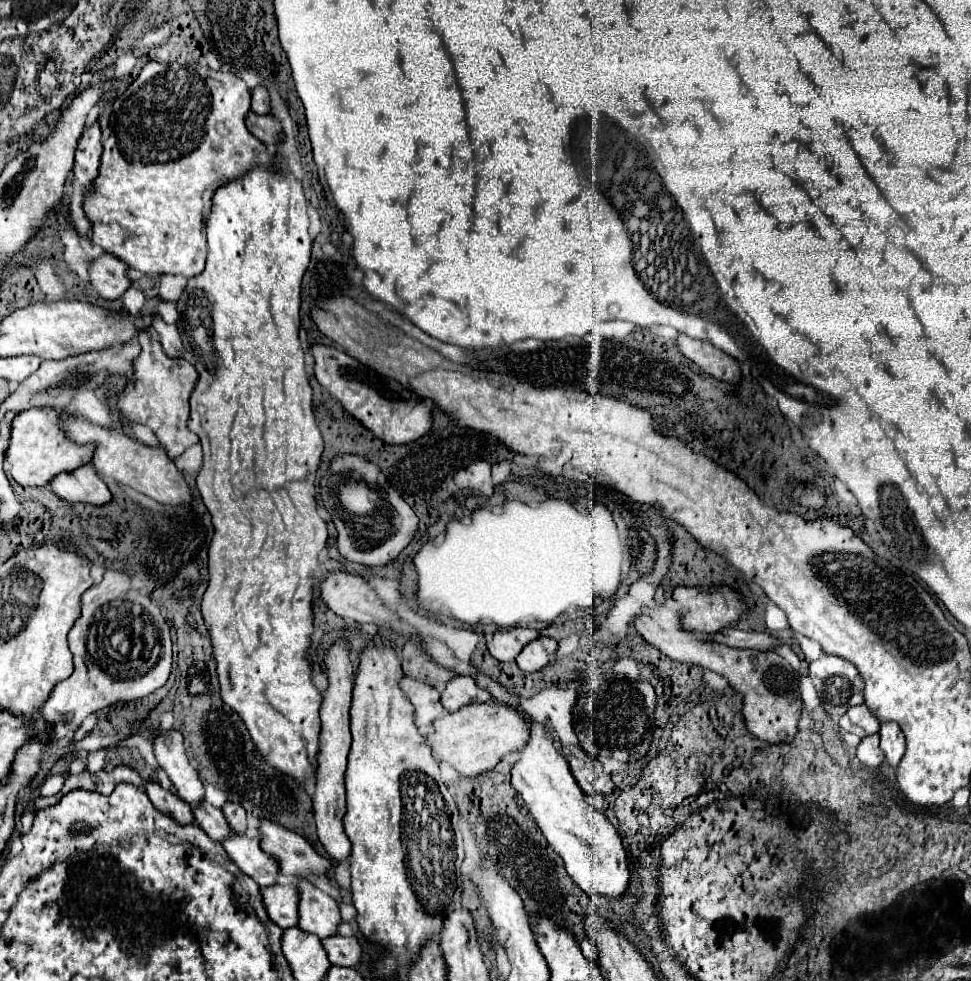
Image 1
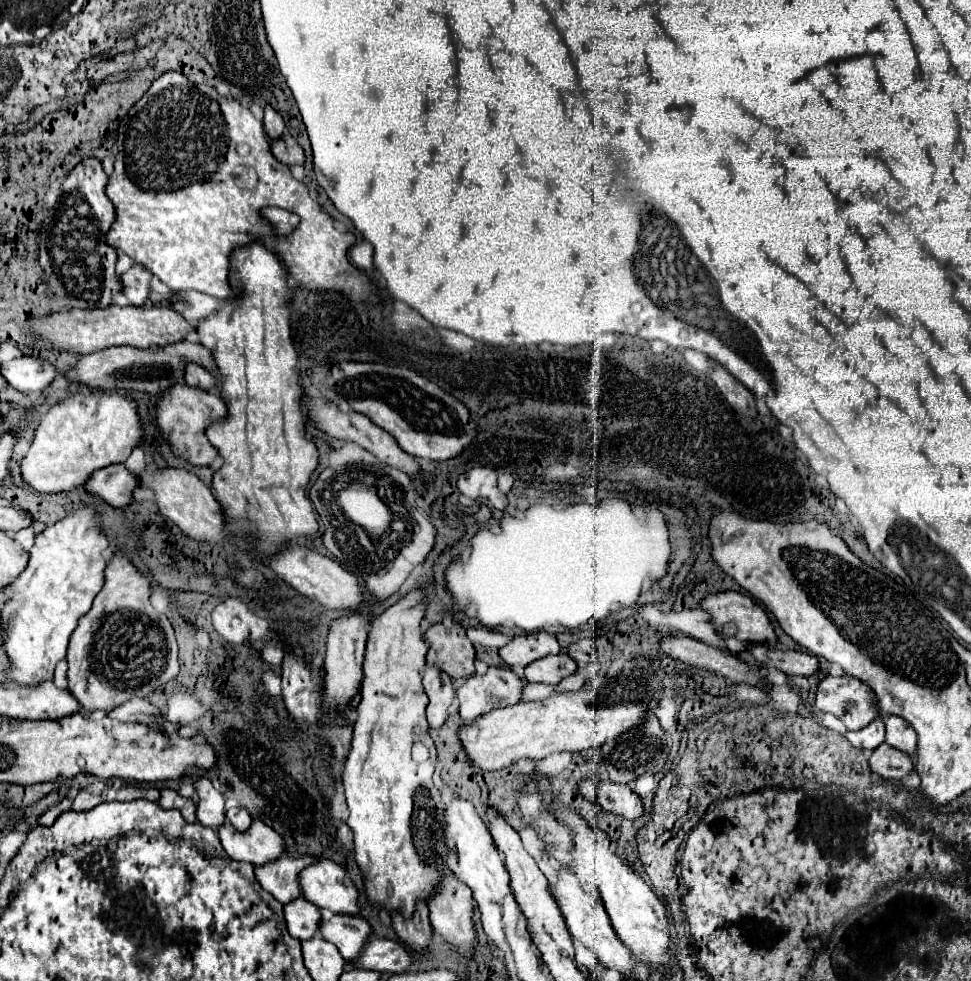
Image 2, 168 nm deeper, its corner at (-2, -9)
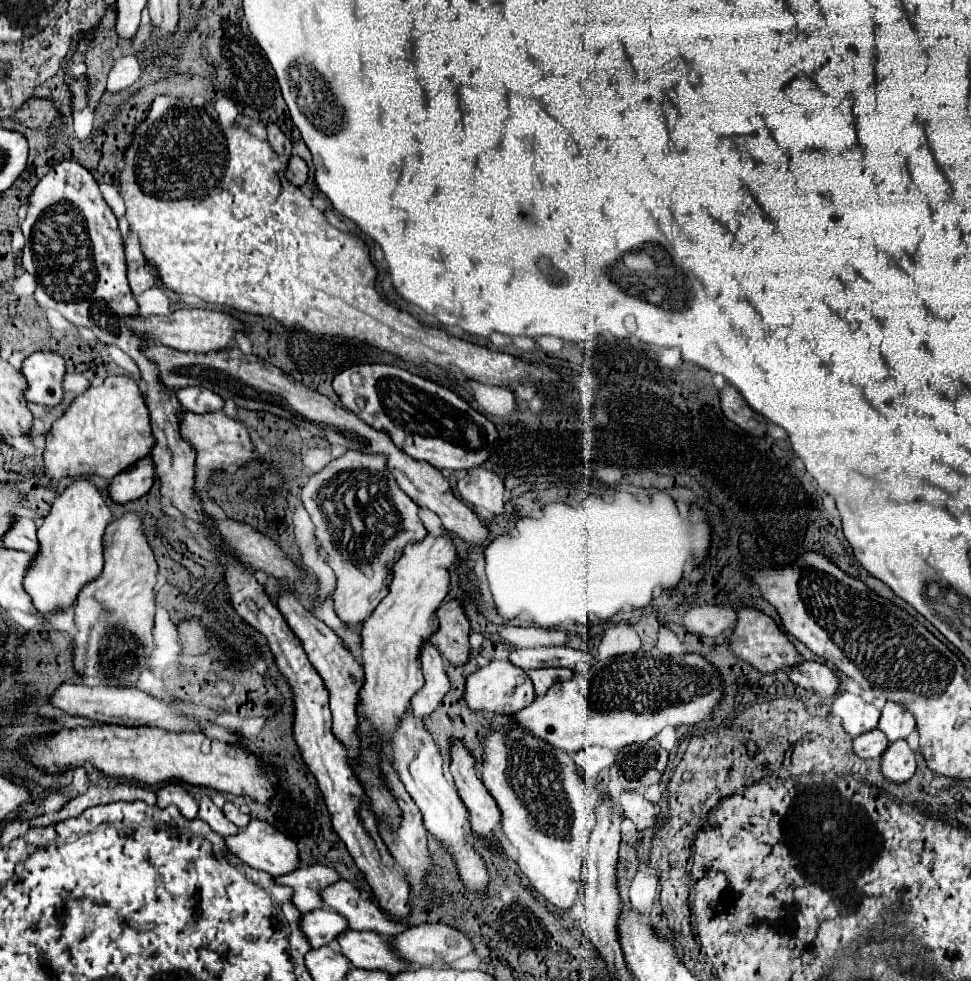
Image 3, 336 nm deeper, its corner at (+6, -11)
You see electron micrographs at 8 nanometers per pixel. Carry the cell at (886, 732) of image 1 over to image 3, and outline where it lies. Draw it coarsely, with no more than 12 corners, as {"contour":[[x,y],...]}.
{"contour":[[886,703],[878,729],[892,743],[908,739],[916,721]]}

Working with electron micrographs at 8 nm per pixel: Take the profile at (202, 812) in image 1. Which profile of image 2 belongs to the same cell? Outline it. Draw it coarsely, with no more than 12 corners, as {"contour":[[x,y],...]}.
{"contour":[[226,821],[218,835],[230,859],[266,865],[286,851],[264,821],[244,833]]}

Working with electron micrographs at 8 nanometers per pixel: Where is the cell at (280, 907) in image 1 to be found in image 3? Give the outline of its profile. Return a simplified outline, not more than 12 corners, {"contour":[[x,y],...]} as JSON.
{"contour":[[328,907],[300,917],[312,947],[328,945],[348,921]]}

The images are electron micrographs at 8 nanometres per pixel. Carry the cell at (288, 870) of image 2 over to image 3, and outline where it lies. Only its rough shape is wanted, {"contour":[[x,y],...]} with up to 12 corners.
{"contour":[[322,863],[274,877],[292,887],[300,913],[322,907],[320,889],[340,879]]}

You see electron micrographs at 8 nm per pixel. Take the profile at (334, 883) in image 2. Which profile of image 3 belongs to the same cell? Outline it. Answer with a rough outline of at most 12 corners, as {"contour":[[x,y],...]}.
{"contour":[[344,879],[320,899],[346,917],[350,929],[392,937],[406,925],[388,919],[374,901]]}

